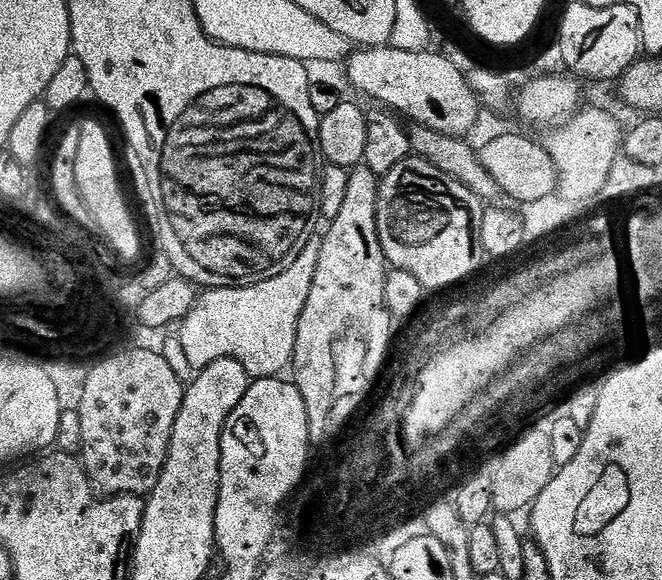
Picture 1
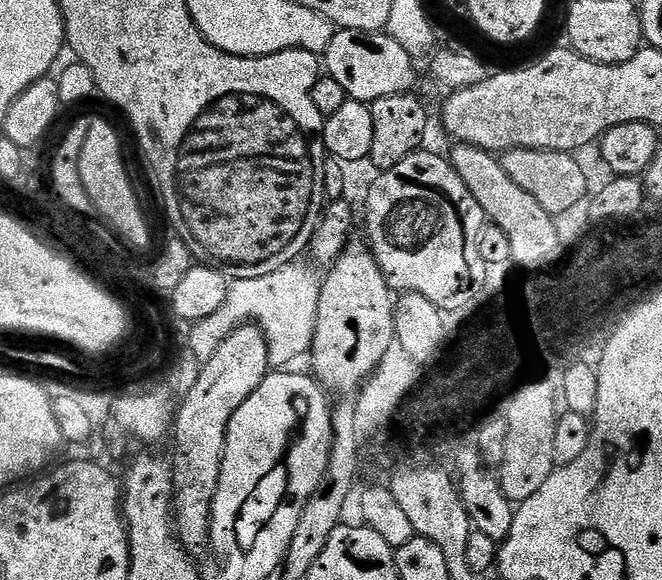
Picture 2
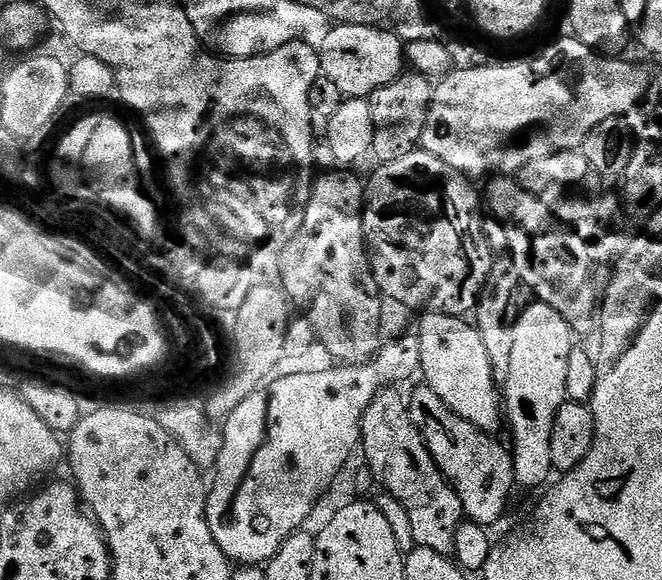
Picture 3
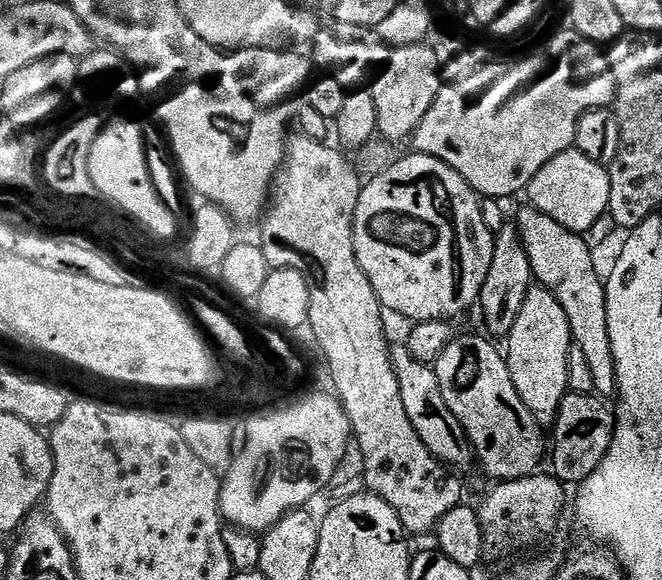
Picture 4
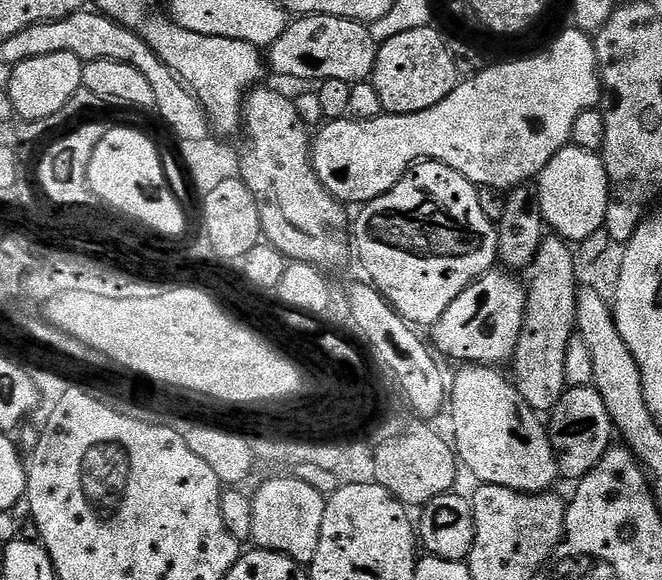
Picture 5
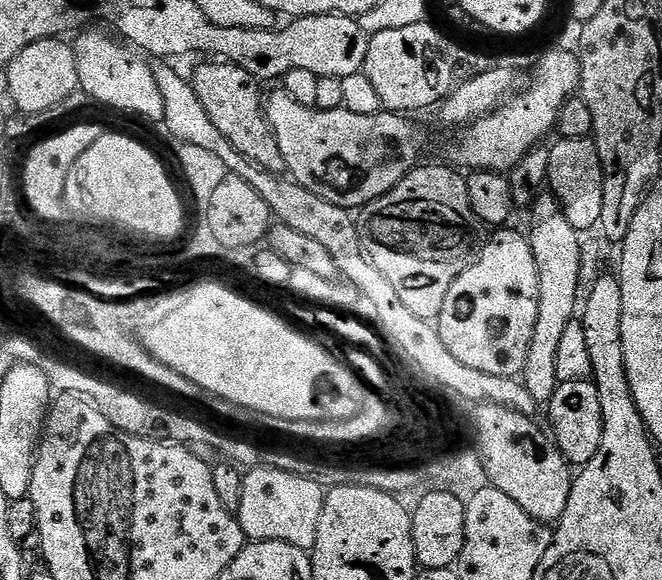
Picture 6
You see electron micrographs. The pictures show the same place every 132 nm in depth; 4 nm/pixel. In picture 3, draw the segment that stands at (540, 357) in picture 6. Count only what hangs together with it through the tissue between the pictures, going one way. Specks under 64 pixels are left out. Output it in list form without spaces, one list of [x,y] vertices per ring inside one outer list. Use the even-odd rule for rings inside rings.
[[[532,302],[526,308],[516,319],[510,376],[502,385],[502,412],[507,427],[508,424],[512,427],[510,451],[517,485],[521,489],[543,489],[554,476],[550,458],[551,435],[554,433],[555,416],[568,400],[566,369],[574,347],[574,333],[554,306]]]

